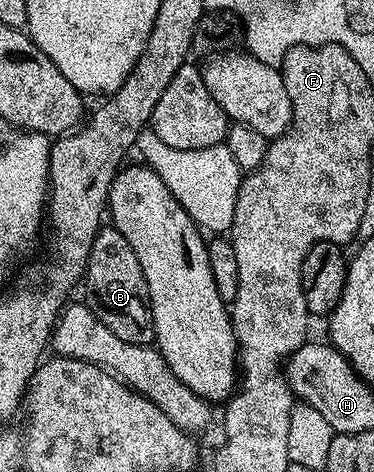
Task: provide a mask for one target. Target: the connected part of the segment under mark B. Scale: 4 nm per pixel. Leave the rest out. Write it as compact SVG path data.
M103 227L93 239L93 247L87 256L85 286L87 297L85 304L117 335L117 339L125 339L125 343L134 345L155 345L155 328L153 327L153 311L149 299L149 287L145 283L145 271L141 271L141 263L133 247L129 247L129 239L121 235L113 227Z

